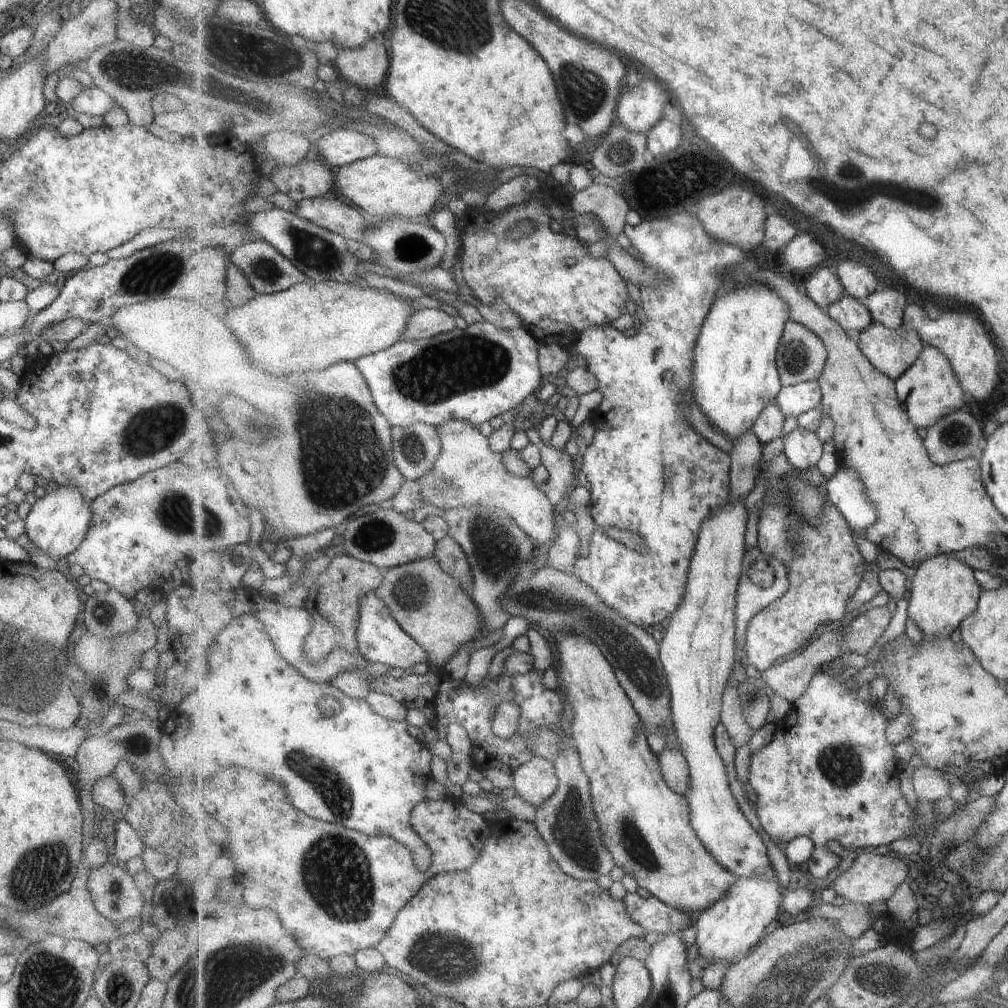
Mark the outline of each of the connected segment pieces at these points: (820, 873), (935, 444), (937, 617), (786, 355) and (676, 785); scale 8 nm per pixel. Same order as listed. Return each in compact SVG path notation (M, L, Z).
M829 665L820 668L805 696L799 698L791 714L776 726L770 744L751 756L748 781L757 796L759 822L770 838L777 838L783 844L799 836L807 836L813 842L813 856L807 862L813 881L826 879L842 863L829 848L831 842L838 842L847 851L861 852L879 846L889 847L894 840L909 838L913 832L913 810L899 786L904 765L897 758L895 744L887 738L889 718L878 709L879 704L873 708L871 700L859 696L851 675L848 670L838 671Z
M967 408L945 416L926 431L923 444L937 465L978 457L981 453L979 440L983 438L983 428Z
M945 552L937 554L937 556L929 556L925 562L921 562L921 565L917 566L917 574L911 579L910 592L908 618L915 623L923 636L927 636L927 638L937 638L937 636L950 638L951 634L961 627L965 618L977 610L983 589L977 581L975 569L969 567L962 560L960 562L956 558L951 558L950 553Z
M789 320L777 352L781 384L818 382L828 362L828 348L823 340L795 320Z
M668 747L658 755L661 772L668 786L677 794L687 796L691 792L689 764L680 749Z

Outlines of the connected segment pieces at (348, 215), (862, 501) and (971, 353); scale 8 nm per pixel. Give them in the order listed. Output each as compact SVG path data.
M327 196L297 201L293 214L325 230L357 241L363 241L368 226L368 222L353 206Z
M840 467L825 486L829 503L841 512L852 533L859 538L865 538L865 530L879 520L879 512L877 506L869 502L860 475L854 470L841 470Z
M909 304L904 313L904 324L909 330L917 330L917 334L922 337L924 346L933 346L941 350L949 362L952 363L956 371L957 378L960 379L961 386L965 392L969 392L975 400L985 402L991 392L997 386L997 358L991 342L987 340L987 332L983 322L973 316L971 312L942 312L939 318L931 320L925 308L915 304Z

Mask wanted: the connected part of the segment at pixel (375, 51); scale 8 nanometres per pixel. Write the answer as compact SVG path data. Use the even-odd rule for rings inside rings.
M371 38L359 48L337 47L337 57L332 61L339 79L348 81L369 92L384 84L389 73L389 48Z

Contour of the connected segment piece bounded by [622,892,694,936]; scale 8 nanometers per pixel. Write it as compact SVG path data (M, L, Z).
M626 892L622 902L627 908L629 918L647 930L647 933L661 936L687 930L694 923L694 917L689 920L687 914L681 914L675 907L652 896L641 898L639 894Z

